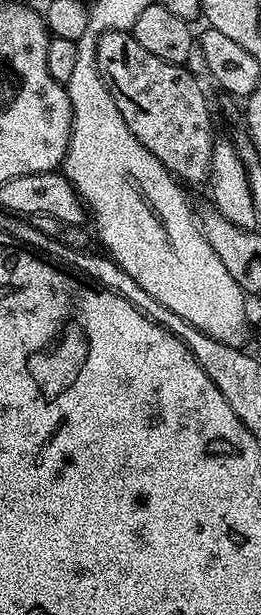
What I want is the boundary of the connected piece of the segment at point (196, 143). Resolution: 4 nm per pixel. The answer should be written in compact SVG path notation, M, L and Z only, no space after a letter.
M130 31L102 32L95 42L95 64L99 74L111 90L117 110L121 110L121 118L133 130L133 134L145 145L158 160L166 166L167 171L180 181L188 180L191 184L208 183L211 175L211 112L207 109L207 100L203 97L203 88L195 81L190 67L181 64L170 64L157 54L149 54L145 46L135 41Z

